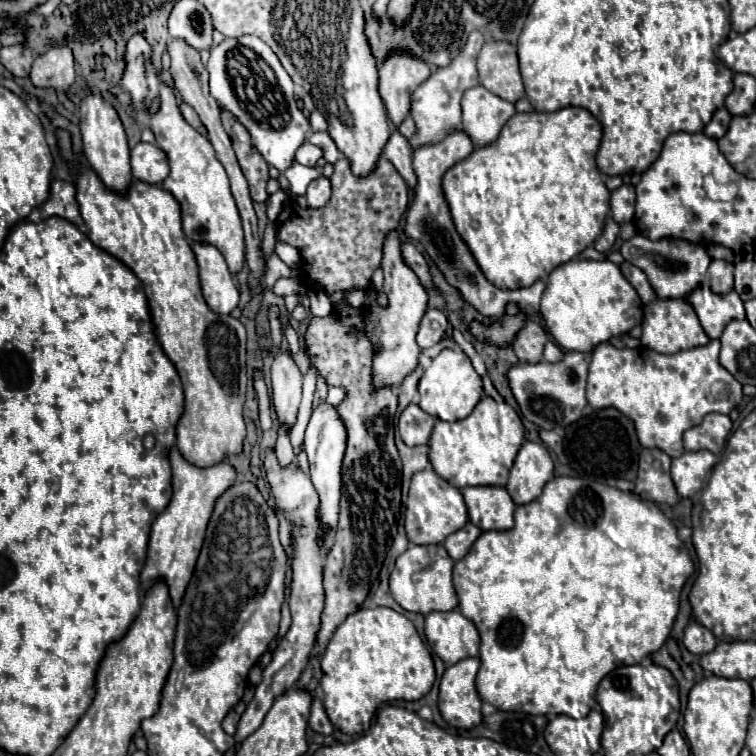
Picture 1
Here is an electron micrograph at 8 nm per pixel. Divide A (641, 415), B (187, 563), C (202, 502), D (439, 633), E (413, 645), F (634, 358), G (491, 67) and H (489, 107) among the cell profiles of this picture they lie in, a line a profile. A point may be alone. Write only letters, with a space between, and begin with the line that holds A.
A F
B C
D
E
G
H

